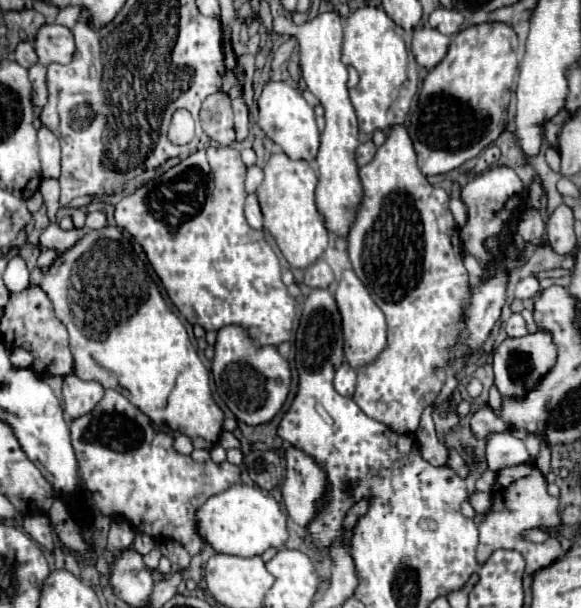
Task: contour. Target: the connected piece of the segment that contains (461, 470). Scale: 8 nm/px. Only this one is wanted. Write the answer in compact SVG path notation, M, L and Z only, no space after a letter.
M447 447L449 449L449 457L447 457L447 467L451 467L453 471L457 471L457 475L461 475L461 479L465 479L465 477L469 477L469 473L471 473L471 469L469 469L469 463L455 451L455 449L451 449L451 447Z

